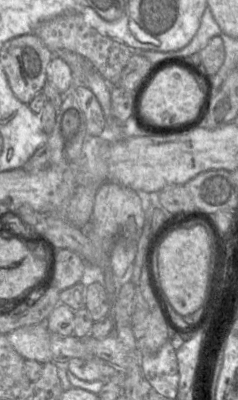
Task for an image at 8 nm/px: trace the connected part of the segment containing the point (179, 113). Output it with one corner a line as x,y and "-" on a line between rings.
179,66
167,67
153,75
137,106
139,121
148,126
165,127
193,119
203,100
203,91
193,75

